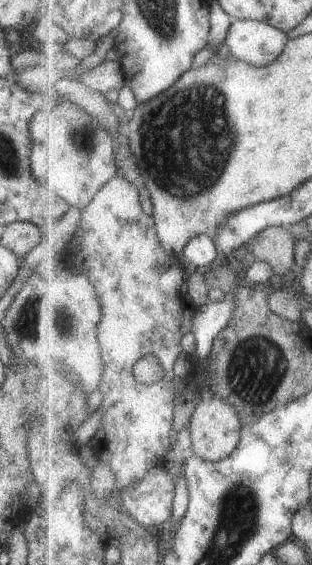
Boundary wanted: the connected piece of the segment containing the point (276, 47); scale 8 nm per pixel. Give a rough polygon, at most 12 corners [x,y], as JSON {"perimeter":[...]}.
{"perimeter":[[236,19],[227,44],[234,56],[268,67],[286,52],[287,31]]}

